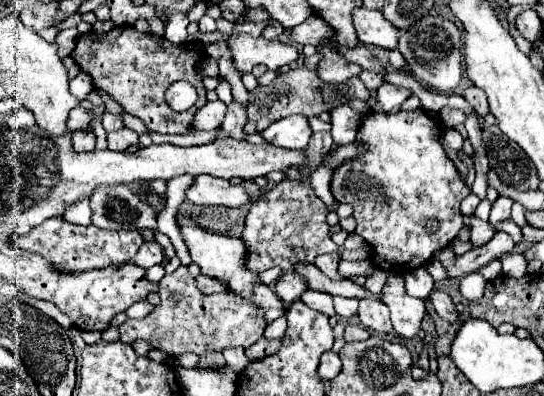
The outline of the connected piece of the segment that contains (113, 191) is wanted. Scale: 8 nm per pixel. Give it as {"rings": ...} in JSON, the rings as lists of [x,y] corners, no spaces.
{"rings":[[[125,184],[95,188],[91,200],[93,224],[107,230],[157,228],[157,212]]]}

